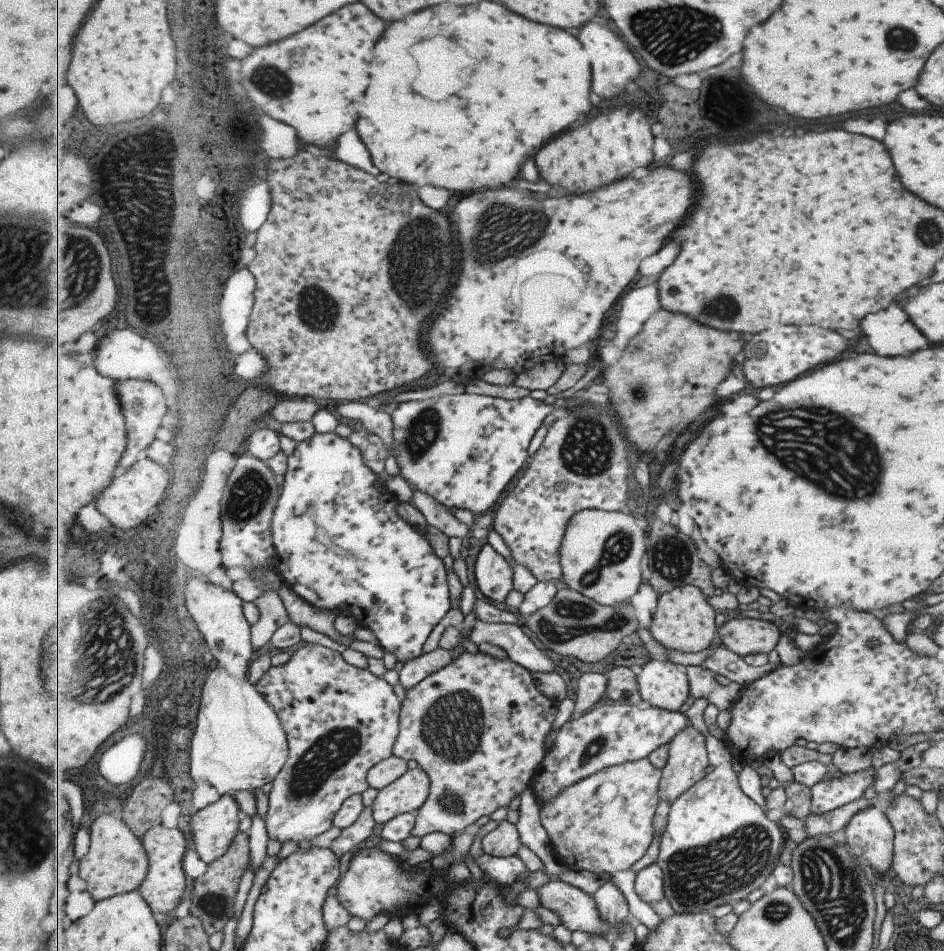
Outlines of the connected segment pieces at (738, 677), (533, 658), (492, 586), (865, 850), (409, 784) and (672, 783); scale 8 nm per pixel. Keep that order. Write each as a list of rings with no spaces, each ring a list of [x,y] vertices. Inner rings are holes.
[[[721,644],[715,646],[715,652],[703,662],[703,666],[719,676],[725,676],[731,682],[734,680],[743,687],[753,684],[753,681],[764,677],[777,668],[769,663],[765,666],[751,666],[745,662],[744,657],[737,656],[736,652],[730,651]]]
[[[475,618],[468,639],[477,646],[489,643],[502,648],[511,660],[530,671],[548,673],[557,669],[547,654],[537,649],[523,628],[515,623],[490,623]]]
[[[488,543],[476,558],[474,577],[478,588],[483,592],[484,596],[495,600],[495,602],[506,602],[508,594],[514,589],[514,566],[509,564],[509,560],[505,560],[505,556],[501,556]]]
[[[880,804],[855,813],[843,833],[853,856],[863,859],[880,878],[890,874],[894,832]]]
[[[419,766],[409,769],[378,792],[371,805],[375,820],[386,825],[400,814],[418,811],[430,798],[431,787],[428,772]]]
[[[692,724],[669,744],[670,757],[662,770],[658,795],[661,801],[675,802],[705,778],[710,764],[706,738]]]

